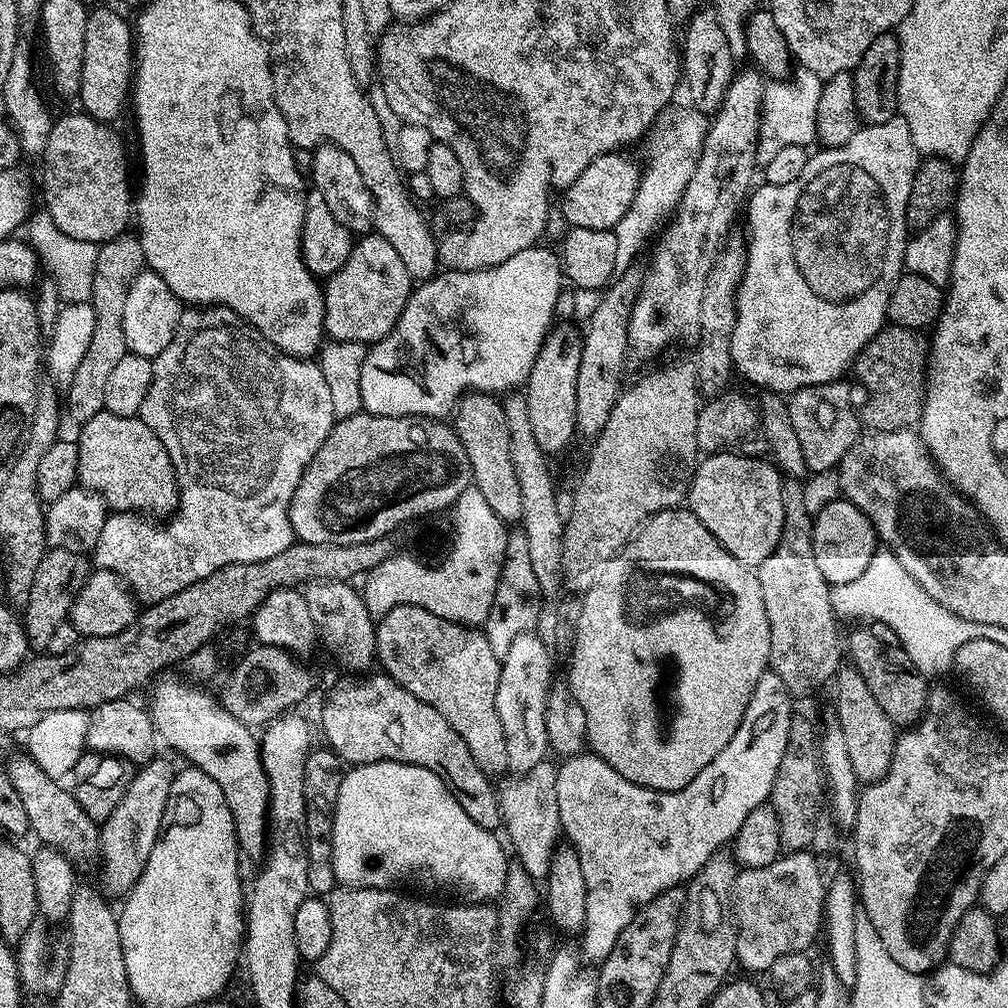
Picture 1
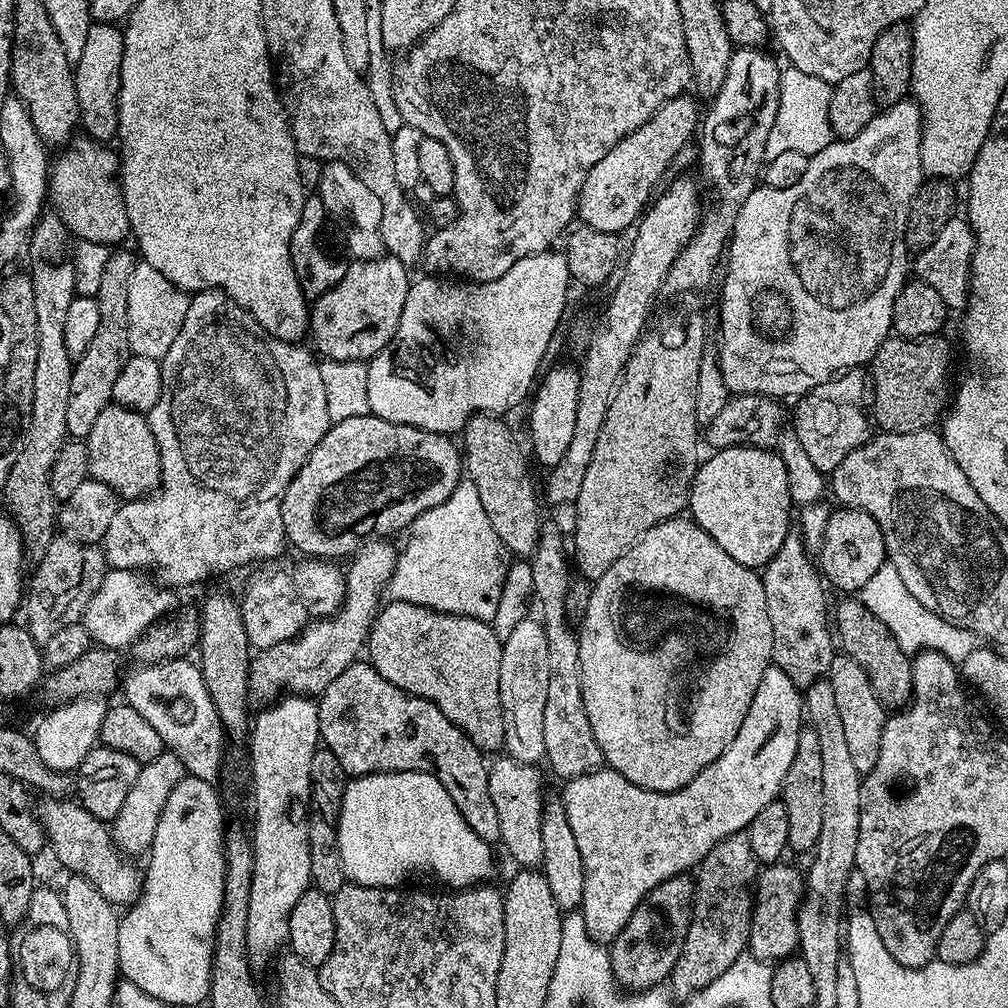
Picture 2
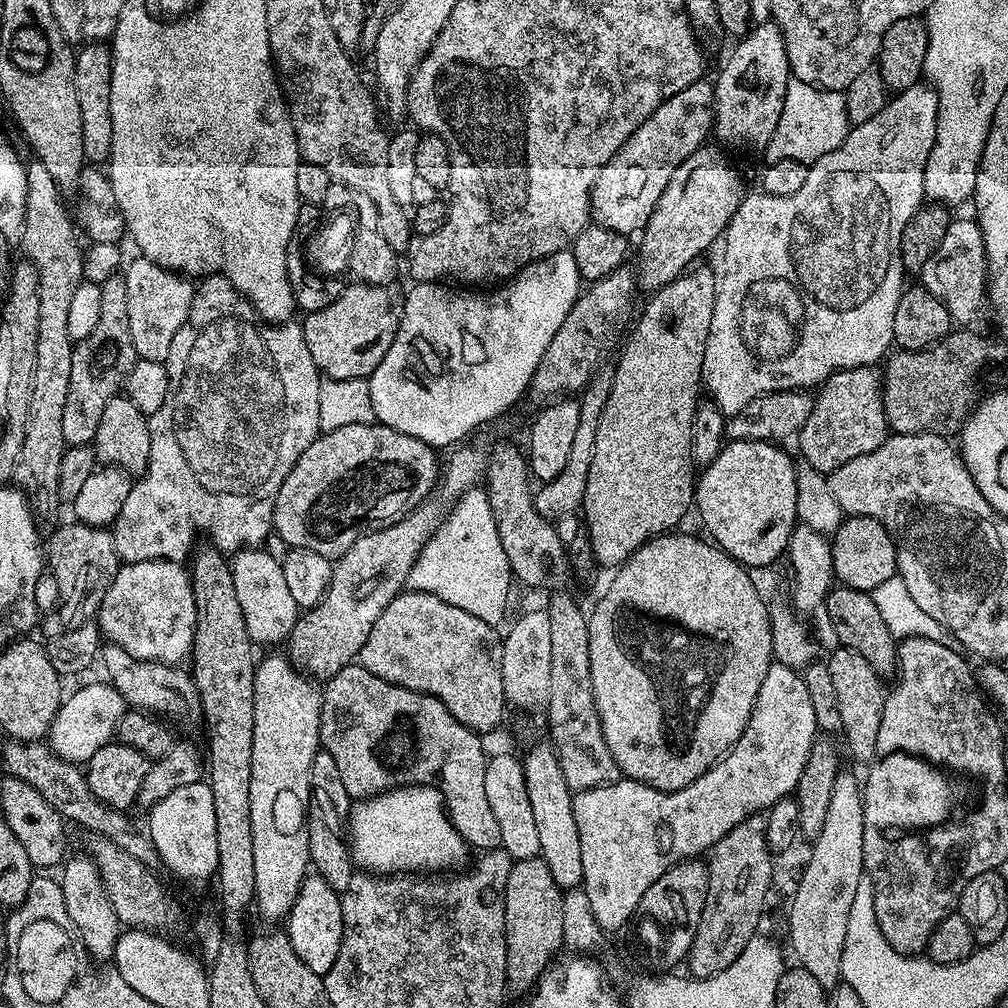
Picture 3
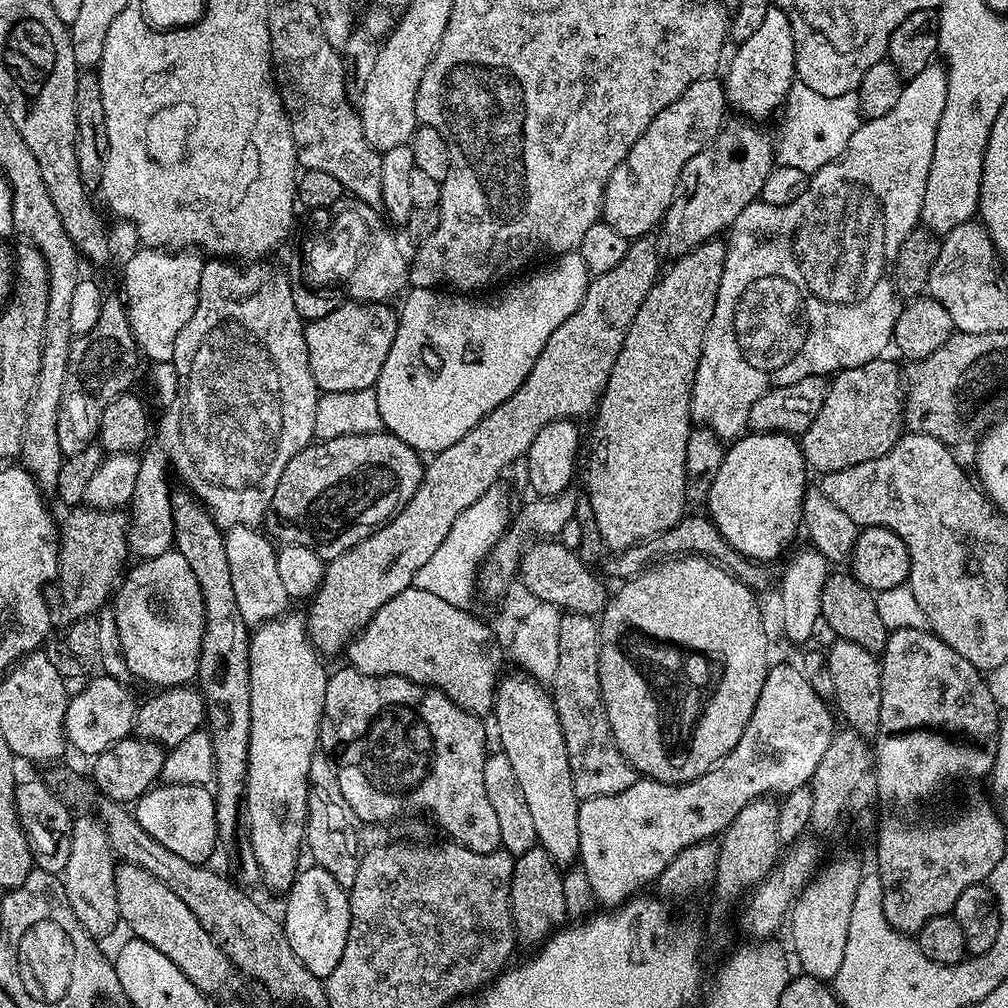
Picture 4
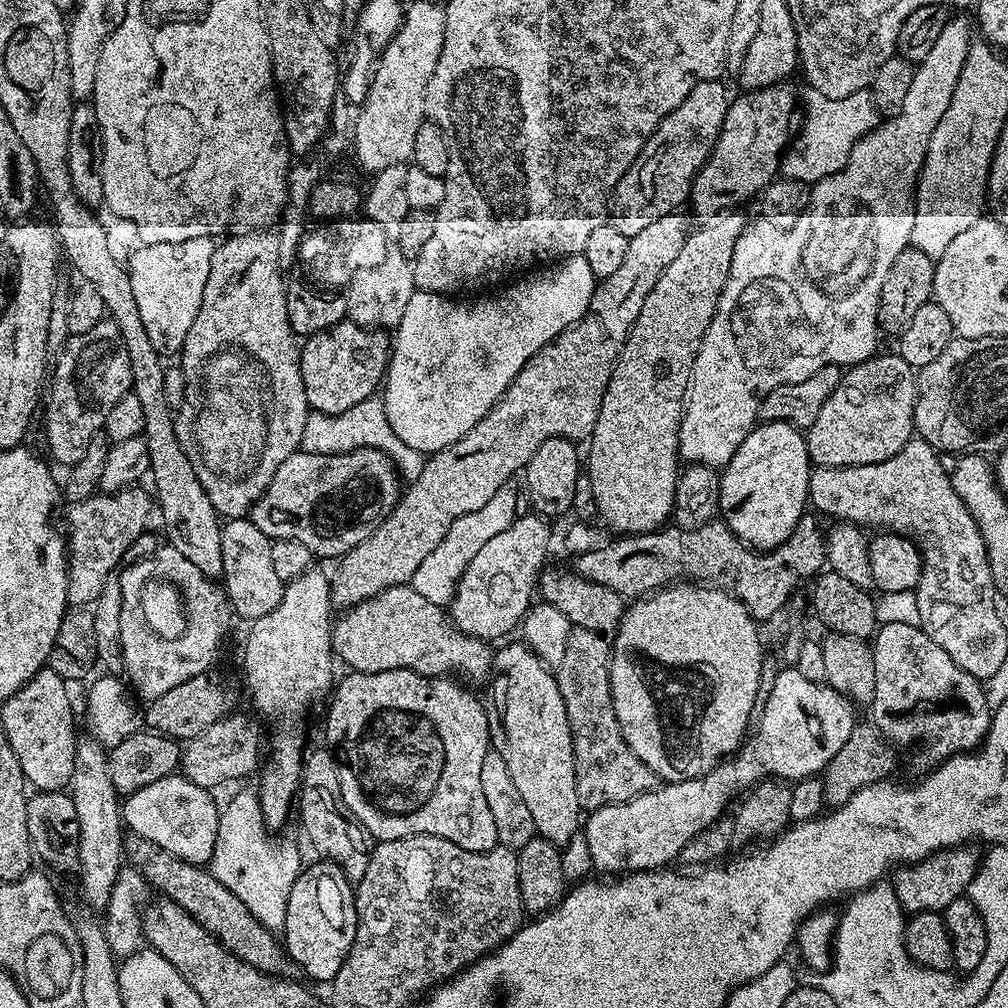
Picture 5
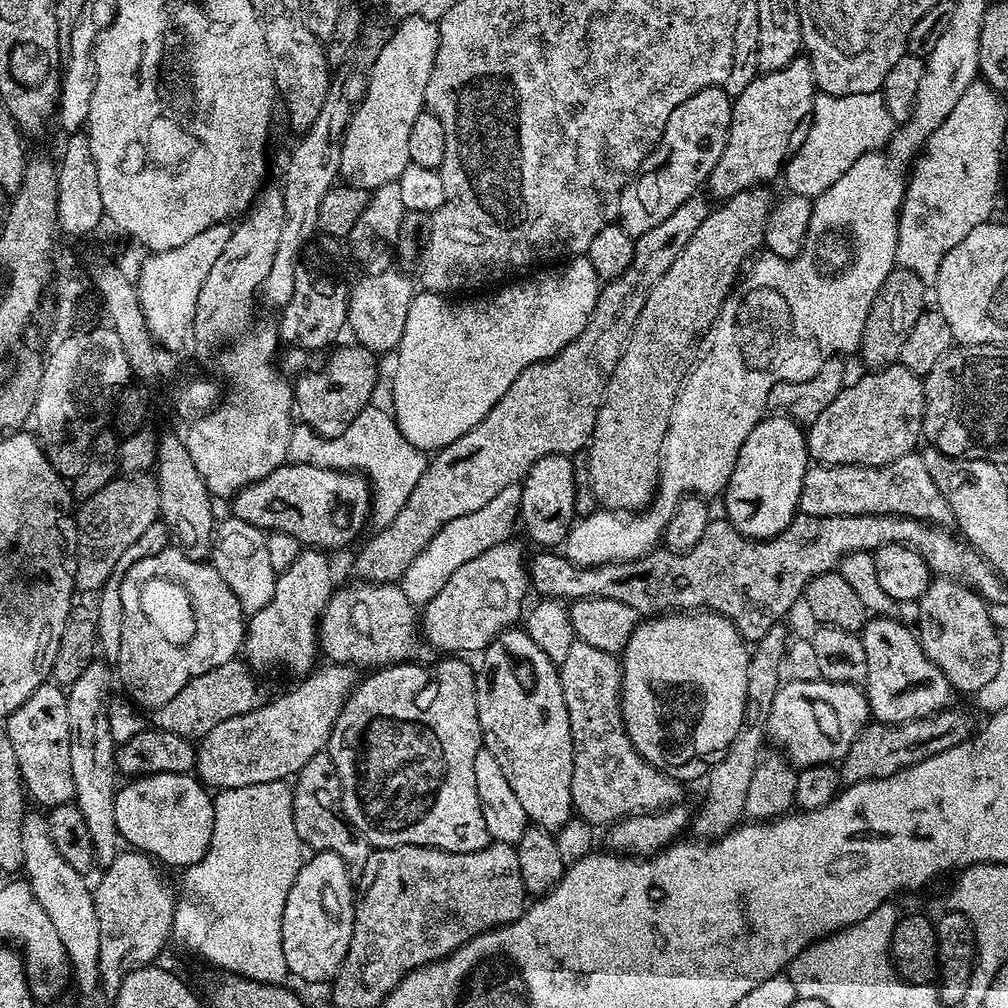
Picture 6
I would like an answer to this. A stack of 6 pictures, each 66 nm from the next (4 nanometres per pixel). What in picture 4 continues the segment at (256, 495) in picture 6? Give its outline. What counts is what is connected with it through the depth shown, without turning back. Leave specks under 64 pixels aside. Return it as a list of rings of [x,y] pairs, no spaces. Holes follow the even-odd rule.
[[[387,430],[313,442],[286,462],[286,470],[282,470],[282,478],[278,478],[278,487],[274,489],[274,498],[270,498],[267,531],[277,541],[306,546],[325,561],[333,560],[366,539],[381,524],[392,519],[402,506],[406,506],[410,498],[414,498],[425,467],[421,453]]]

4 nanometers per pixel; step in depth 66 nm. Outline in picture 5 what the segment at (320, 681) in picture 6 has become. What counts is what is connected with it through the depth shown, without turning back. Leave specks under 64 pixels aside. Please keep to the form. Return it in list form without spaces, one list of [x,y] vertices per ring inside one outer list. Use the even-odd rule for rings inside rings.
[[[229,714],[223,720],[214,722],[214,726],[206,726],[206,730],[202,730],[202,734],[198,734],[194,738],[186,741],[180,753],[179,771],[187,780],[194,782],[194,786],[202,786],[209,790],[216,790],[219,784],[228,784],[231,780],[246,779],[252,771],[255,773],[261,767],[261,764],[262,748],[260,752],[259,726],[248,716]]]

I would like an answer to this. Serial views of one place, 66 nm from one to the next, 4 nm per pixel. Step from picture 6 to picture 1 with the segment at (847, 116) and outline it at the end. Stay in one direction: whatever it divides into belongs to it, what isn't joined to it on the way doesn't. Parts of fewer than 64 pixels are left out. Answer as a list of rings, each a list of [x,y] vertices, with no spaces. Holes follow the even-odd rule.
[[[797,67],[787,80],[769,79],[764,85],[760,134],[756,137],[756,163],[763,166],[786,146],[808,146],[816,140],[818,100],[822,98],[824,81],[810,70]]]

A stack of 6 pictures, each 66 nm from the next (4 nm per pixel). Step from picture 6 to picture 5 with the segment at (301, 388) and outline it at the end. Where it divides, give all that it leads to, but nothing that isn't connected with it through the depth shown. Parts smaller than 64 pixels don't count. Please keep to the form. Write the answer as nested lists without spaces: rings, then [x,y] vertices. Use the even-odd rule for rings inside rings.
[[[347,318],[333,328],[307,337],[300,350],[300,369],[309,409],[323,412],[325,416],[337,416],[350,410],[350,406],[377,395],[388,371],[389,355],[390,336],[387,331],[363,328]]]

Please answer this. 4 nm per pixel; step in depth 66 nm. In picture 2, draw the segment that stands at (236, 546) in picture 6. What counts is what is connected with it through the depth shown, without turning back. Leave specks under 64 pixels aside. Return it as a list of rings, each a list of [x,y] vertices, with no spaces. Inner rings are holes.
[[[264,562],[253,567],[248,576],[248,585],[244,588],[244,600],[239,601],[242,622],[246,626],[246,638],[253,649],[259,650],[269,648],[278,642],[286,642],[290,638],[297,636],[308,623],[310,617],[306,606],[302,606],[302,598],[298,598],[298,590],[294,590],[294,582],[287,571],[283,572],[272,562]]]

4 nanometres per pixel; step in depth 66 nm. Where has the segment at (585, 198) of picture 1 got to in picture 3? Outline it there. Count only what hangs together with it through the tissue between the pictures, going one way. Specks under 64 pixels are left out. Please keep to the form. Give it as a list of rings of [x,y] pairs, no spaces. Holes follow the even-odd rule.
[[[708,78],[698,79],[686,86],[686,90],[664,100],[658,110],[654,110],[654,114],[650,114],[638,130],[634,130],[618,154],[602,166],[592,187],[591,223],[601,224],[627,237],[643,232],[674,170],[678,170],[680,163],[690,158],[694,150],[705,147],[707,140],[704,139],[714,128],[715,107],[716,90],[713,81]]]

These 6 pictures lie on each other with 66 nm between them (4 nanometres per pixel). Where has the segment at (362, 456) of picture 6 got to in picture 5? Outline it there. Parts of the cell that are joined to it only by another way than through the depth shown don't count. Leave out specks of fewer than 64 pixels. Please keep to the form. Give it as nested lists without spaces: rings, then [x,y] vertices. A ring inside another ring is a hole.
[[[379,395],[366,398],[337,416],[325,416],[323,412],[312,412],[306,422],[302,448],[303,451],[314,454],[342,454],[352,452],[356,448],[376,448],[391,458],[401,477],[408,482],[418,478],[425,462],[421,452],[406,446],[406,442],[402,442],[402,438],[394,434],[394,426],[390,426],[390,418],[386,418],[386,406]]]

